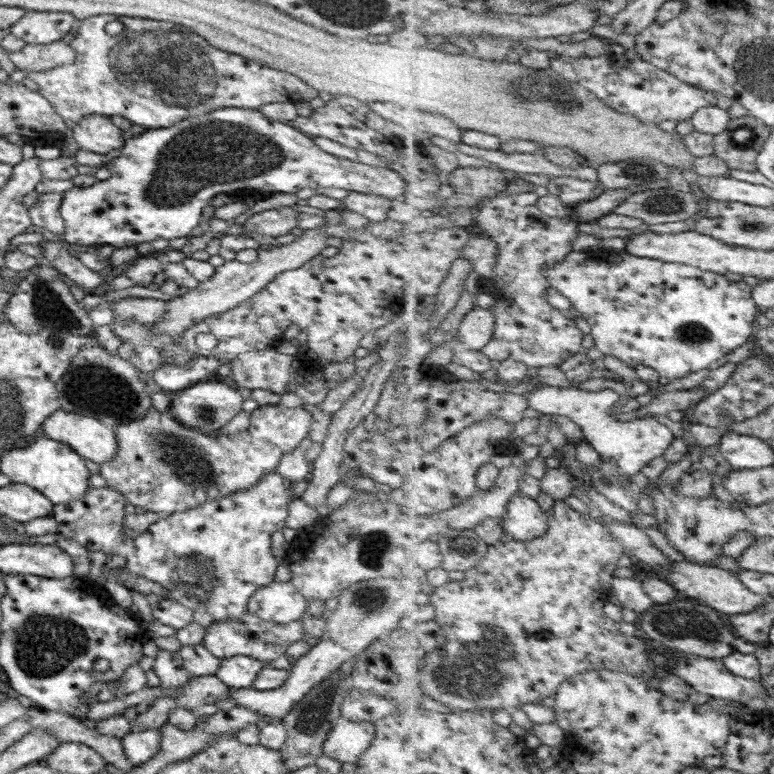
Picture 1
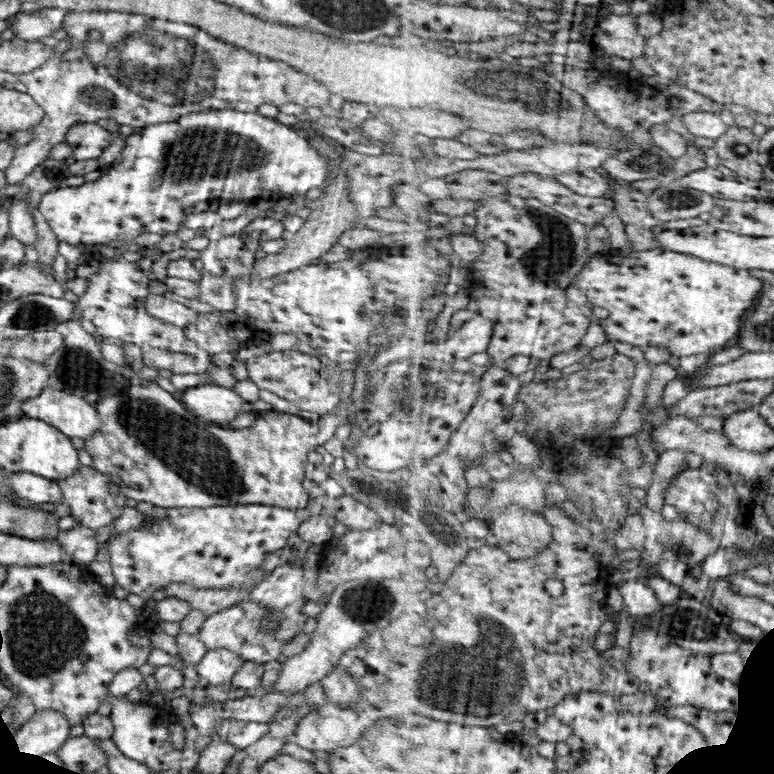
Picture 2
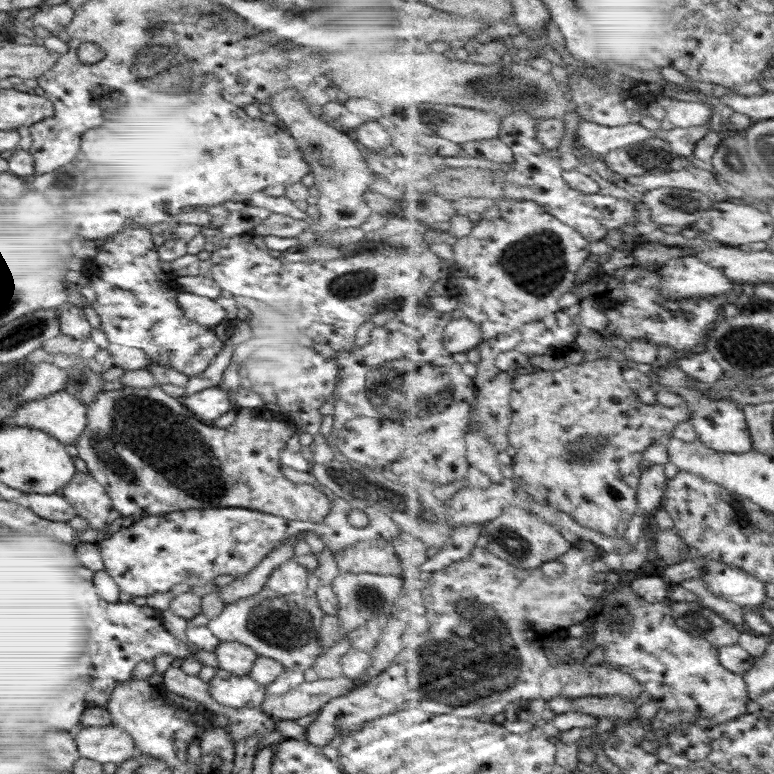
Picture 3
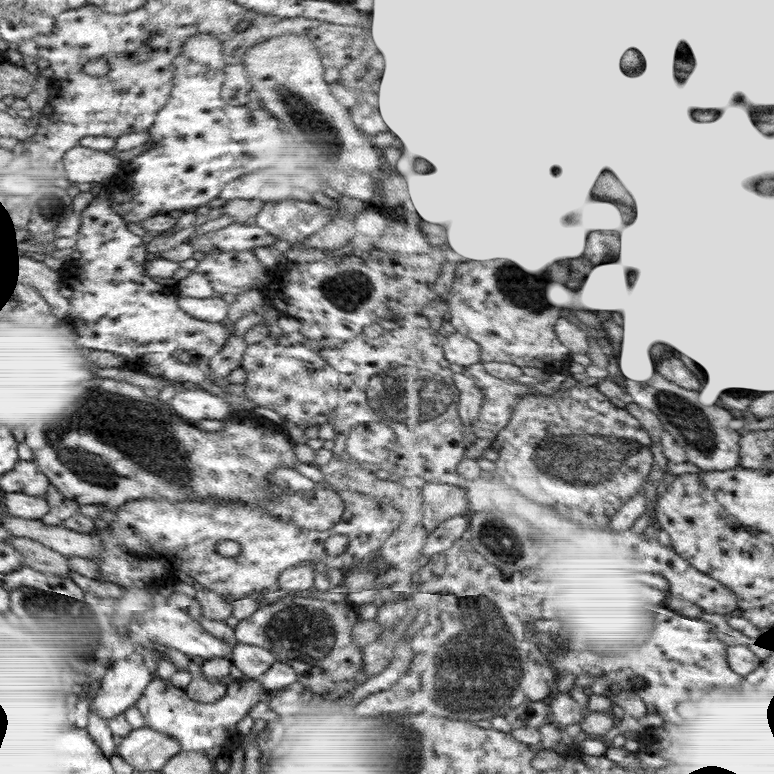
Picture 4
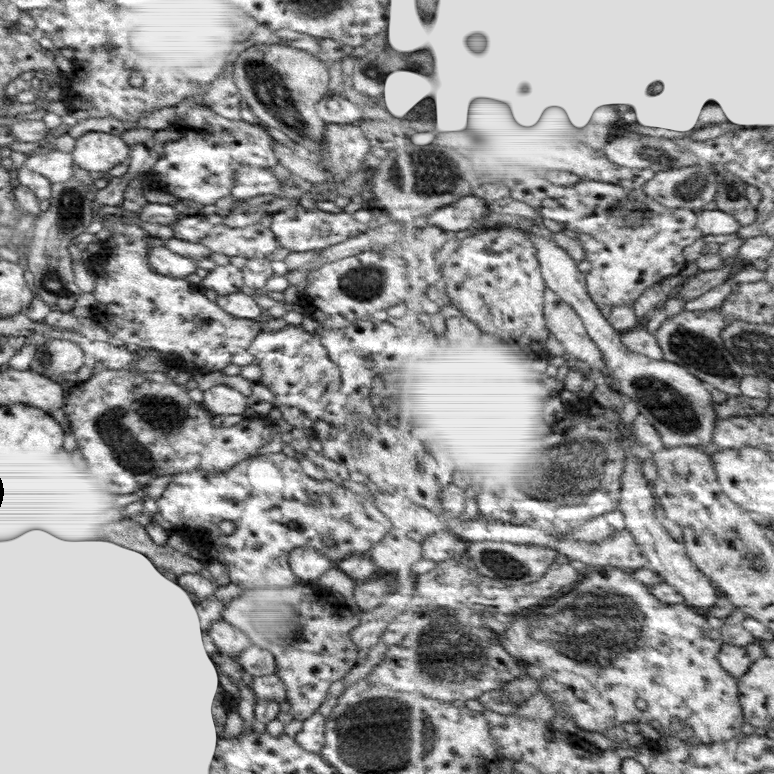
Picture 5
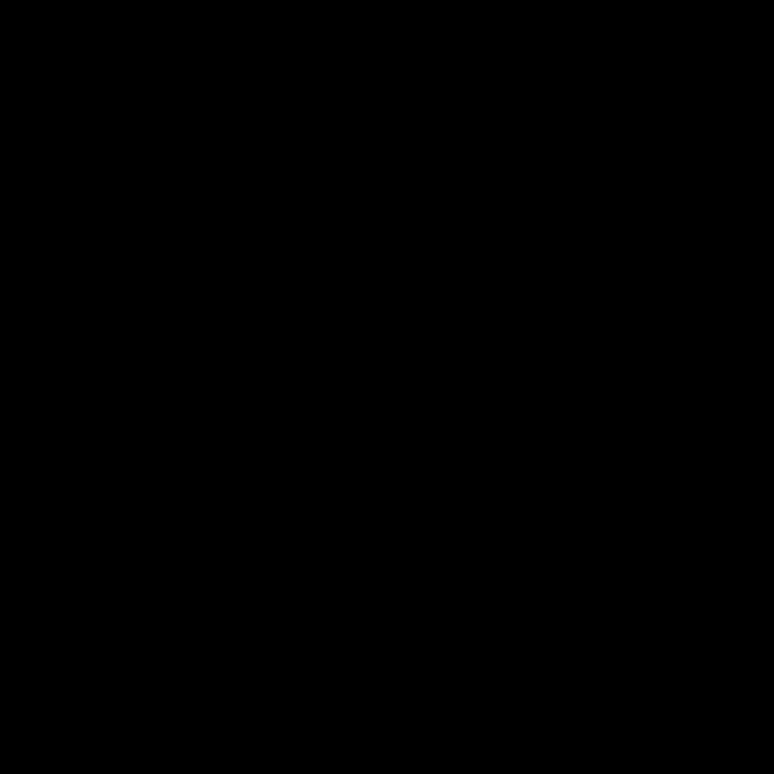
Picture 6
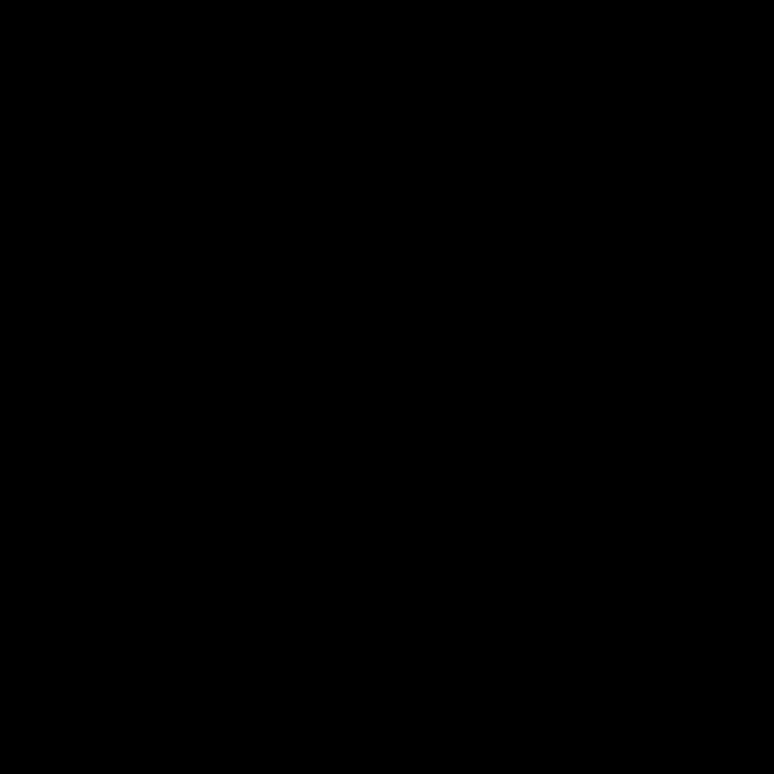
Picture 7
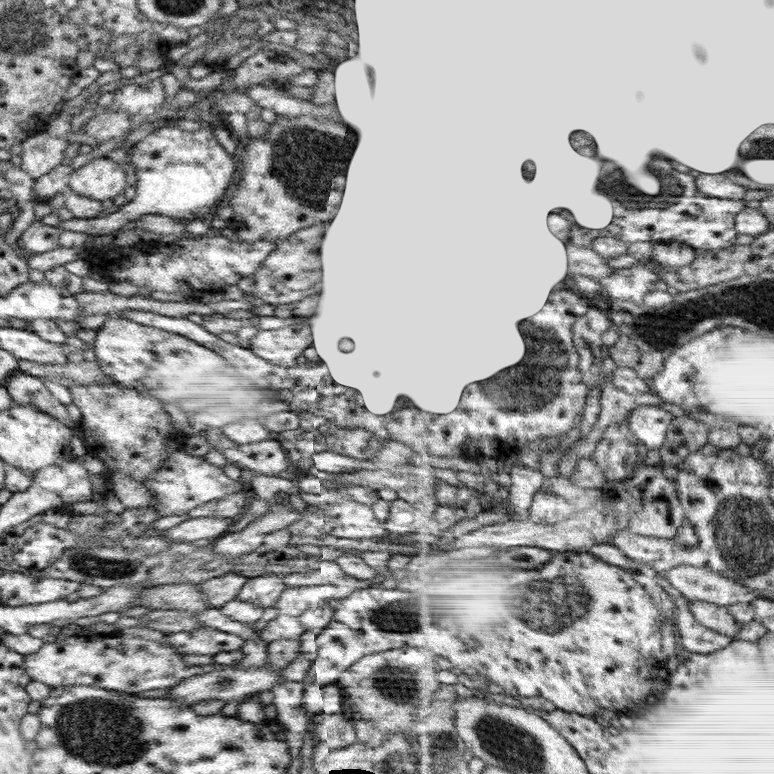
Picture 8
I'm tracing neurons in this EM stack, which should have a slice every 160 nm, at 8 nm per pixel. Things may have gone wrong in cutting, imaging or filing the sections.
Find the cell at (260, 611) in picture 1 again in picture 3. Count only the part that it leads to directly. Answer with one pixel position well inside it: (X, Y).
(289, 577)

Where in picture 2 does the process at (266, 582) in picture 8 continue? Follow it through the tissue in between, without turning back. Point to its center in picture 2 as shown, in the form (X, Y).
(64, 641)

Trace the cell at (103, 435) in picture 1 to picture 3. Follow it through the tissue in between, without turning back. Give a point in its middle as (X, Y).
(62, 416)

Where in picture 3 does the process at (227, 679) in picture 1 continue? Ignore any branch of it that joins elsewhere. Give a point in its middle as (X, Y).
(233, 658)

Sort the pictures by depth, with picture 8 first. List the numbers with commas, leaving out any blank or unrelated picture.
8, 5, 4, 3, 2, 1

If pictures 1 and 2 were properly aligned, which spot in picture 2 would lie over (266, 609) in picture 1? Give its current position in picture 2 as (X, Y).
(261, 609)

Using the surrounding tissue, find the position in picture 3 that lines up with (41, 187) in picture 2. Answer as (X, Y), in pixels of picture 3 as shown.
(55, 189)

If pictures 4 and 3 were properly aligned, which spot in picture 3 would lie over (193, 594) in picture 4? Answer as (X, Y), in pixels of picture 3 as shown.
(205, 589)

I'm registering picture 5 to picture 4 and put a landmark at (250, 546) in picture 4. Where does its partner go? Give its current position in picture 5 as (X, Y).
(252, 531)

